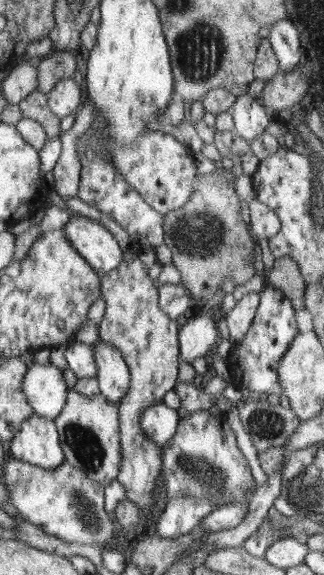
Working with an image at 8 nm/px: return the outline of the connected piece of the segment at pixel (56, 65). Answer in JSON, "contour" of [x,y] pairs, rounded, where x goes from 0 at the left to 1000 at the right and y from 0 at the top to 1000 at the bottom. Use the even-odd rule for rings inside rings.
{"contour":[[[179,85],[136,99],[114,120],[114,155],[142,163],[182,141],[222,136],[241,123],[235,103],[216,89]]]}

